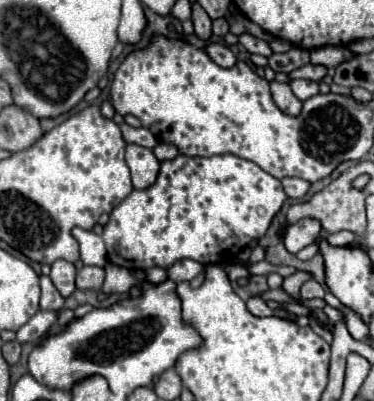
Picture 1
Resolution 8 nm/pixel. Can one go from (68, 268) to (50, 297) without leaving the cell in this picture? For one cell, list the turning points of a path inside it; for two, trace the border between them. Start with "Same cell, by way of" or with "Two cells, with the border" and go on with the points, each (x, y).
Two cells, with the border (50, 276), (59, 293), (65, 298)

